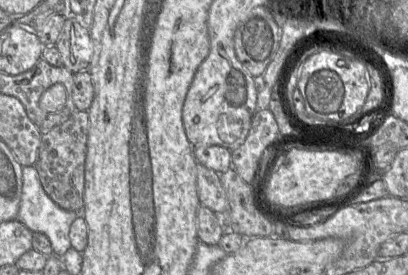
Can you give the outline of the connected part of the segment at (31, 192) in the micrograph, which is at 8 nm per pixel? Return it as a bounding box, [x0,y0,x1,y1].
[16,166,81,256]

